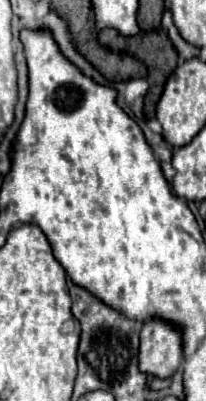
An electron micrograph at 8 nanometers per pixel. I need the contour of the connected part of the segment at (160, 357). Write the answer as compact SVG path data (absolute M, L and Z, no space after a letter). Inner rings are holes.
M148 320L140 332L138 368L156 378L170 378L182 364L182 338L176 326L162 320Z

